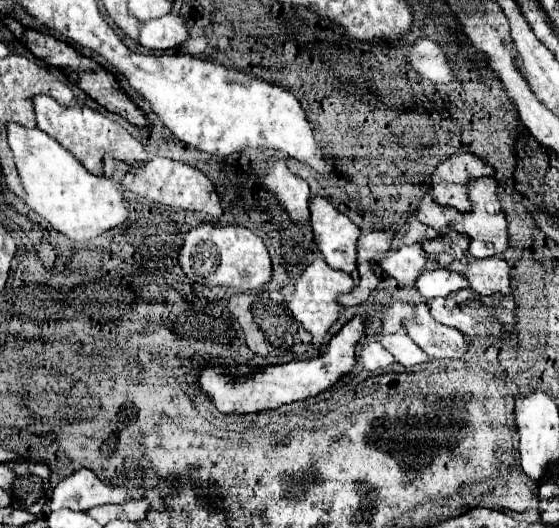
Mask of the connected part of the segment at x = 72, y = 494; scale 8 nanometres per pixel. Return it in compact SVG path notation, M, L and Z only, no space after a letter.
M81 469L65 477L57 483L51 497L51 511L57 509L73 509L73 511L87 511L97 505L105 503L123 503L129 499L141 499L143 491L135 489L129 491L117 485L105 485L97 479L97 475L89 469Z

